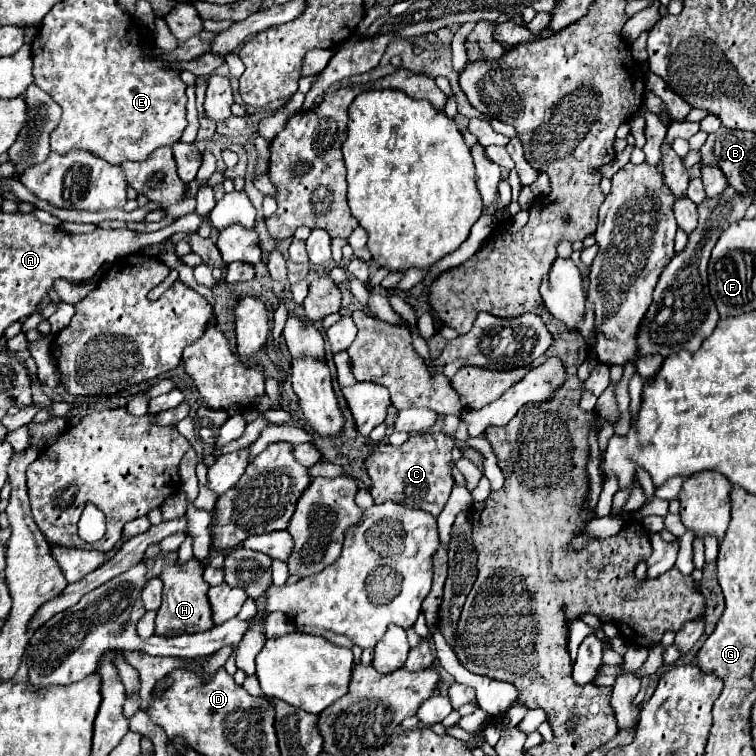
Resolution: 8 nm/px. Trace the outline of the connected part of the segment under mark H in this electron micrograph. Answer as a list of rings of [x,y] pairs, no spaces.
[[[192,558],[190,562],[172,562],[170,566],[162,568],[160,580],[164,584],[162,588],[162,606],[156,614],[156,634],[160,636],[176,636],[176,634],[194,634],[204,632],[214,626],[210,604],[206,598],[208,584],[202,580],[202,566],[200,560]]]

